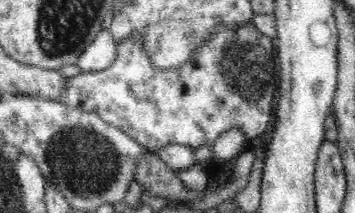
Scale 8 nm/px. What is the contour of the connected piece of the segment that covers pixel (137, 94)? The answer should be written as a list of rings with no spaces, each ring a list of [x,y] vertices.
[[[249,23],[245,27],[215,27],[215,35],[201,43],[190,62],[181,67],[159,69],[151,63],[143,49],[140,35],[117,41],[117,58],[107,69],[81,72],[67,79],[67,91],[59,102],[86,112],[95,112],[113,127],[124,131],[145,148],[156,150],[167,144],[189,145],[192,148],[212,143],[227,129],[237,128],[252,139],[265,133],[271,121],[277,86],[276,48],[273,39]]]

